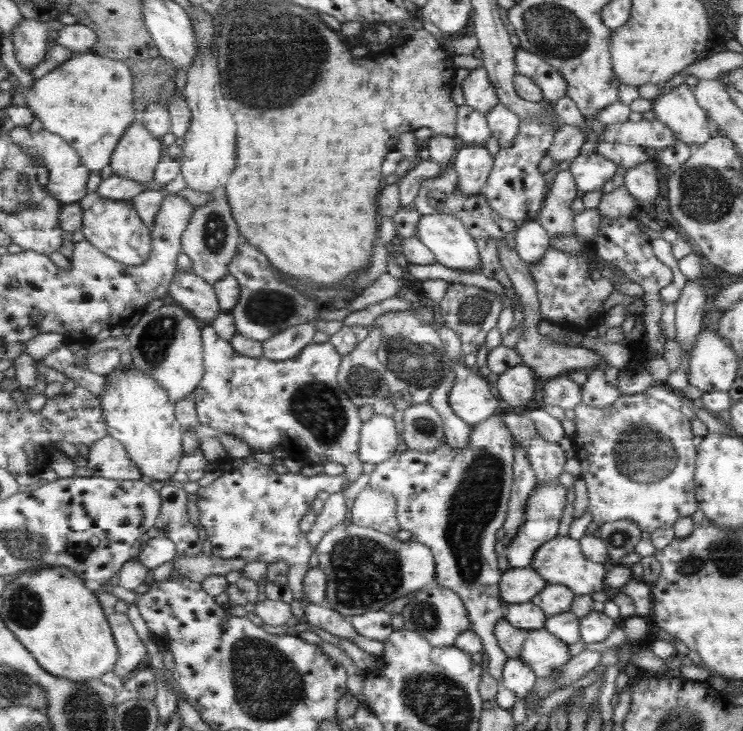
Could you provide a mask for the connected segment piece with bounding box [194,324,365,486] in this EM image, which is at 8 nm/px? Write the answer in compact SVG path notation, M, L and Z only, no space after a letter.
M205 325L205 379L196 392L196 404L201 423L209 425L222 433L233 434L243 439L258 452L274 452L285 440L308 452L312 462L325 465L338 462L346 466L348 486L356 484L364 474L361 458L361 441L365 422L360 416L360 404L350 398L339 380L341 364L345 358L332 342L312 343L302 350L300 356L284 361L270 358L254 358L240 354L232 341L223 339L214 325Z

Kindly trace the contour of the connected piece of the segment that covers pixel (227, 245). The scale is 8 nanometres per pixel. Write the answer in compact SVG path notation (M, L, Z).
M223 193L216 195L209 206L196 208L193 222L183 240L184 253L192 260L194 272L206 278L214 286L231 273L232 260L246 245L248 244L242 235L241 228L233 216L233 208Z

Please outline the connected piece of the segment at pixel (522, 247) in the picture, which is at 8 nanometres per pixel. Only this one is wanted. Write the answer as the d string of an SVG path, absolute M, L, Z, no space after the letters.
M526 221L516 232L515 251L529 264L538 262L551 246L548 232L535 221Z

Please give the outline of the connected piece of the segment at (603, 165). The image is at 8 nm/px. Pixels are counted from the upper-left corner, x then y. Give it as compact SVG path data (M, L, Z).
M582 154L571 162L569 172L574 175L577 190L590 193L600 191L606 182L612 180L618 172L618 166L600 154Z

